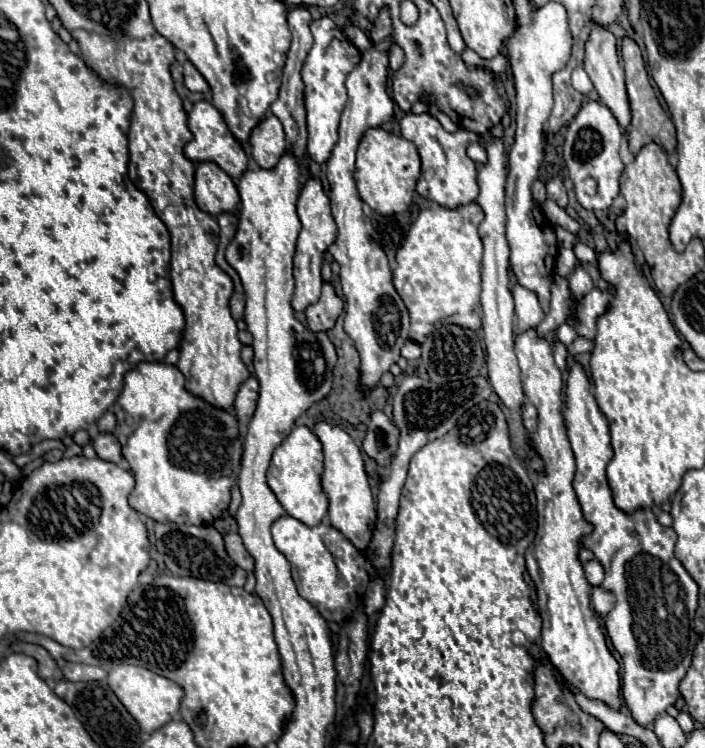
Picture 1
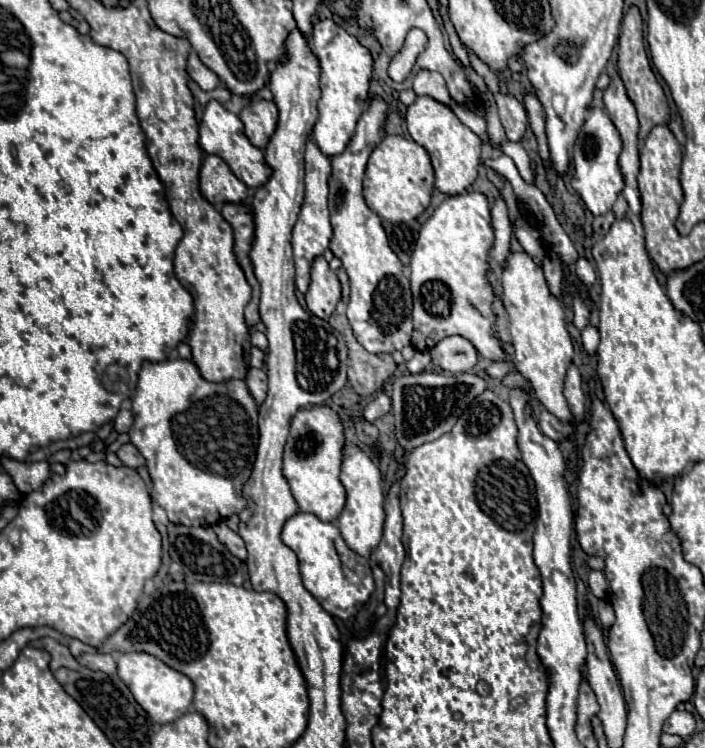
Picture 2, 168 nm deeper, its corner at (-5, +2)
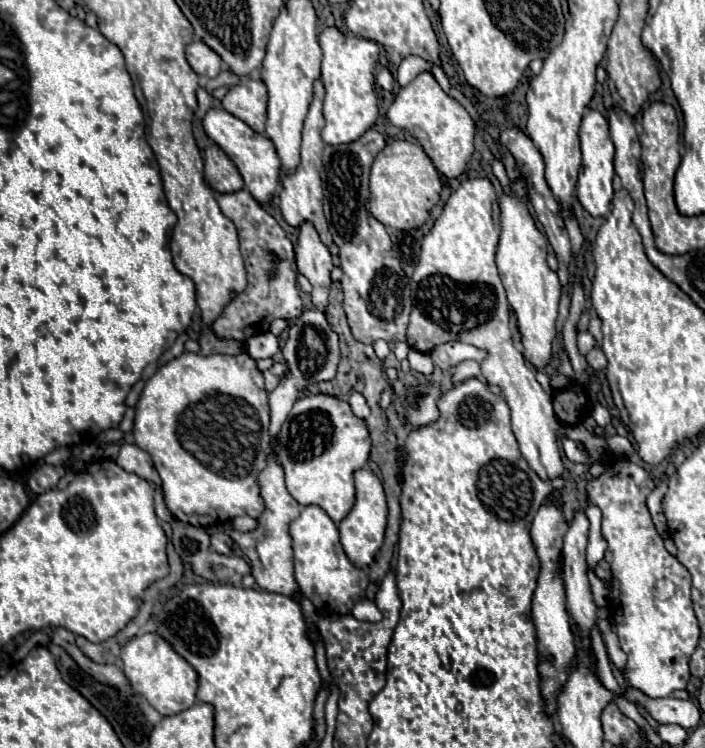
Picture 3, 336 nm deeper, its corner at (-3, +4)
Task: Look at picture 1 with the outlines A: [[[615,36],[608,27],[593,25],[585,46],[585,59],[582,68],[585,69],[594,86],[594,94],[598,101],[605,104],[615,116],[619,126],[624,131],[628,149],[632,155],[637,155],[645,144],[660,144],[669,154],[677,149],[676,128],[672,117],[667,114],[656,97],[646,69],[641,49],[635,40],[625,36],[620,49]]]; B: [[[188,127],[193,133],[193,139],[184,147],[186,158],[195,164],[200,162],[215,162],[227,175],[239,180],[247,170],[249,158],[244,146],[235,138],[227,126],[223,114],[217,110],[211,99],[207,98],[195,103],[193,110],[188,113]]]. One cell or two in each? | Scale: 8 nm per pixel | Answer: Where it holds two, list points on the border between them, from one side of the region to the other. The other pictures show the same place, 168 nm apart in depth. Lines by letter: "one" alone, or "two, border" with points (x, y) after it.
A: two, border (619, 49), (620, 64), (623, 68), (624, 84), (631, 113), (631, 119), (625, 136)
B: one

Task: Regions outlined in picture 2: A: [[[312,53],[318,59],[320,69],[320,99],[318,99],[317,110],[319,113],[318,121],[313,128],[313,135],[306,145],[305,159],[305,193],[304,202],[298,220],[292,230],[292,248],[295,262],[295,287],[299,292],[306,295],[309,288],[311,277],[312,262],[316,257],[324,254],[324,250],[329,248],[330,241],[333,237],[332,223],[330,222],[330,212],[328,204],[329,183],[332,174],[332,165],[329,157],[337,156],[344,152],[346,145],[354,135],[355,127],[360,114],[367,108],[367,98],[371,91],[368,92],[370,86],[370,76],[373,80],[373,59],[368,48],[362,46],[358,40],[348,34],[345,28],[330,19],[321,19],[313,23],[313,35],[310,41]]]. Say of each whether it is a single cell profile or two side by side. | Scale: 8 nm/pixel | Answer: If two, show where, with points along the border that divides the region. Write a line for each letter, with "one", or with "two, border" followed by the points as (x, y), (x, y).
A: two, border (312, 136), (315, 145), (328, 157)

